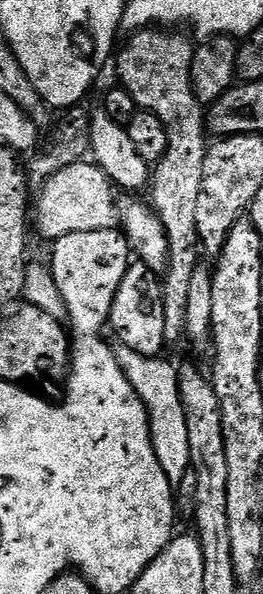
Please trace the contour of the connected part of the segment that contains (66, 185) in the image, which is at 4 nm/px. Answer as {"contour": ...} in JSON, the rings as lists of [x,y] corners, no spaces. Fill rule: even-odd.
{"contour":[[[86,160],[63,168],[47,180],[38,192],[33,207],[33,223],[38,233],[49,241],[56,241],[69,233],[114,229],[119,225],[119,207],[116,186],[111,184],[98,165]],[[88,164],[88,165],[87,165]]]}

